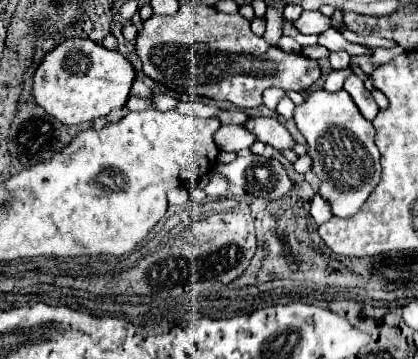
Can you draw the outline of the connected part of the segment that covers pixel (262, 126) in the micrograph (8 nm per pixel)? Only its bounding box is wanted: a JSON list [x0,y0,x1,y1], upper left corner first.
[245,116,297,150]

